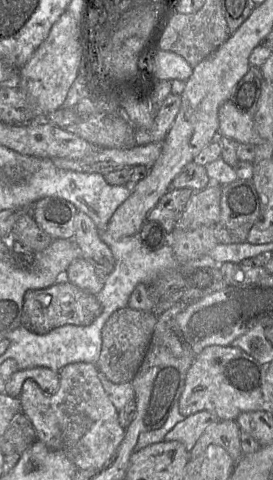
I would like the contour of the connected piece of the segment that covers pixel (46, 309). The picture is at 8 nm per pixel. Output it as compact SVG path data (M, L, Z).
M65 278L44 289L30 289L24 295L21 326L29 331L43 335L64 326L88 326L101 314L102 305L96 295L88 293Z

